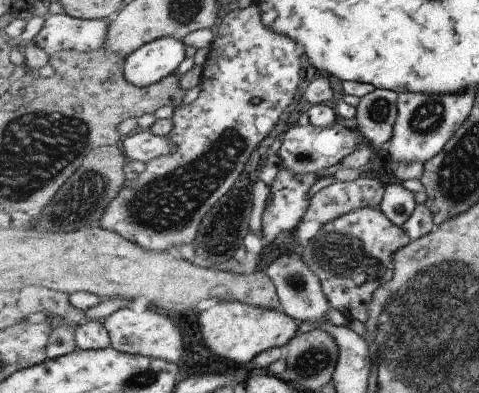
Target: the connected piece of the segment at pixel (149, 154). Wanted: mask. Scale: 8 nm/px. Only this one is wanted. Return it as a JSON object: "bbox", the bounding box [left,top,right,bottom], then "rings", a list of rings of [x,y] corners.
{"bbox":[121,128,176,163],"rings":[[[146,128],[125,132],[121,145],[128,160],[140,160],[143,163],[176,150],[170,136],[161,137]]]}

